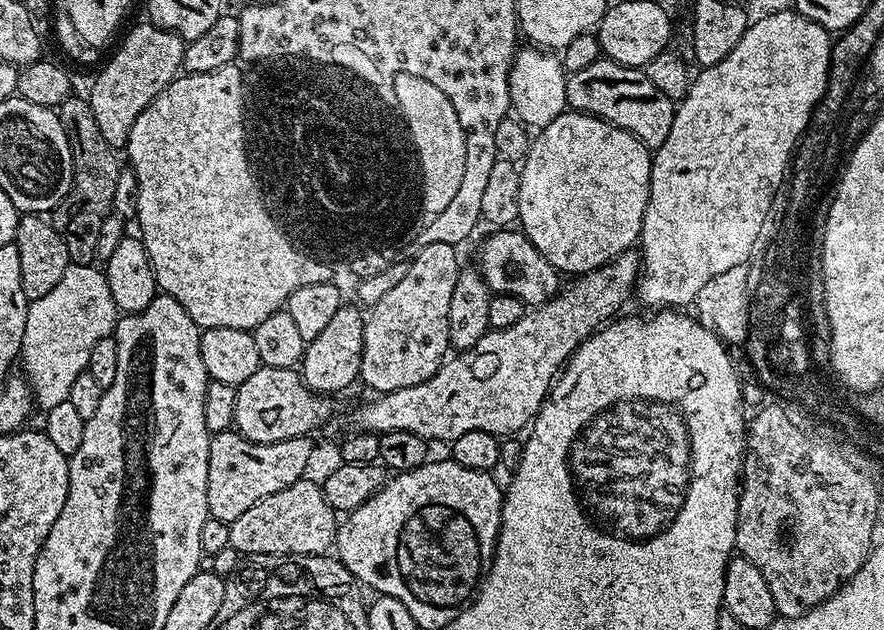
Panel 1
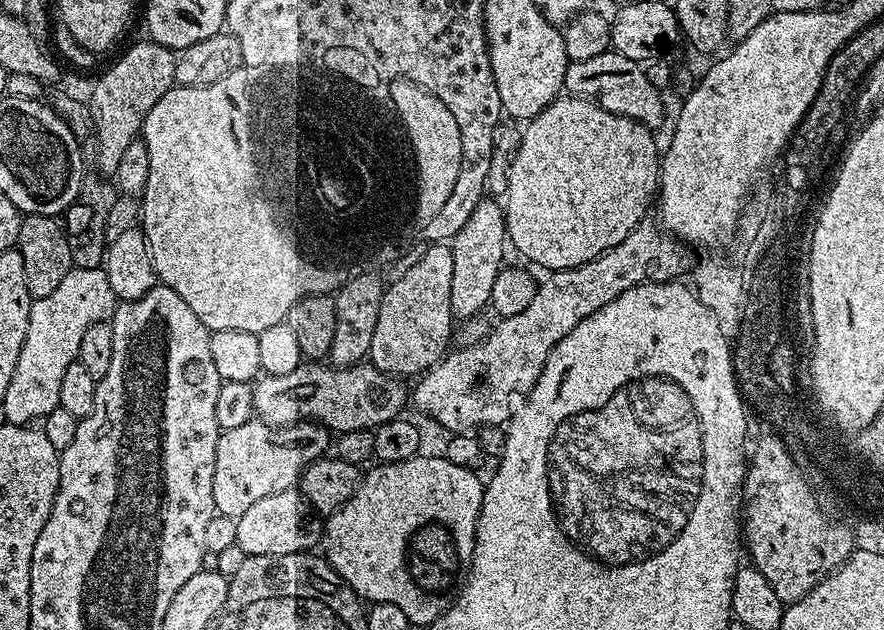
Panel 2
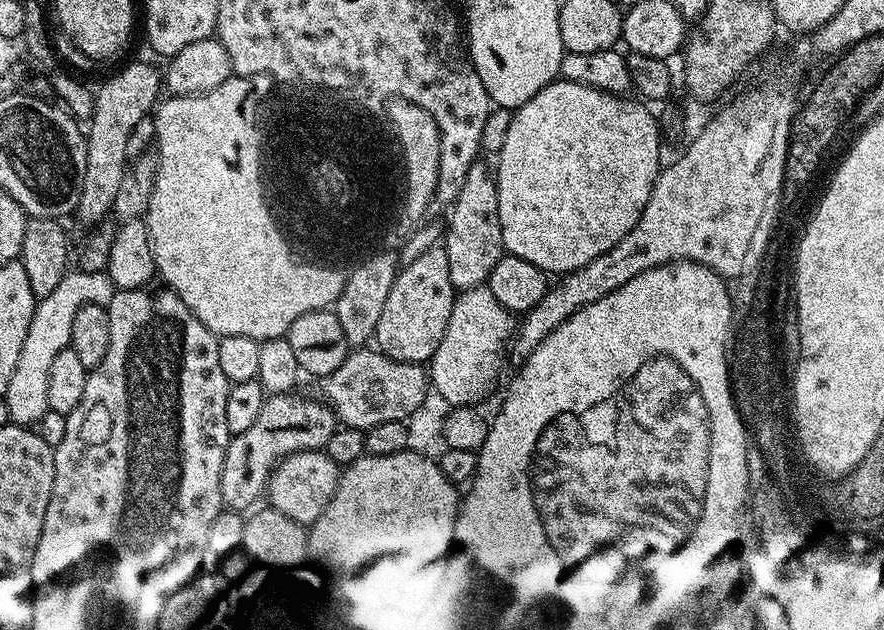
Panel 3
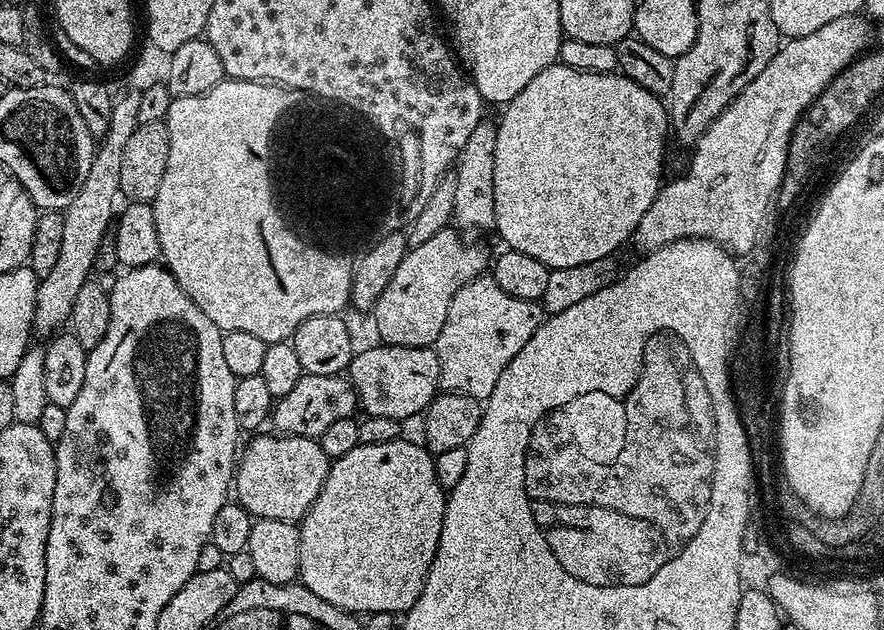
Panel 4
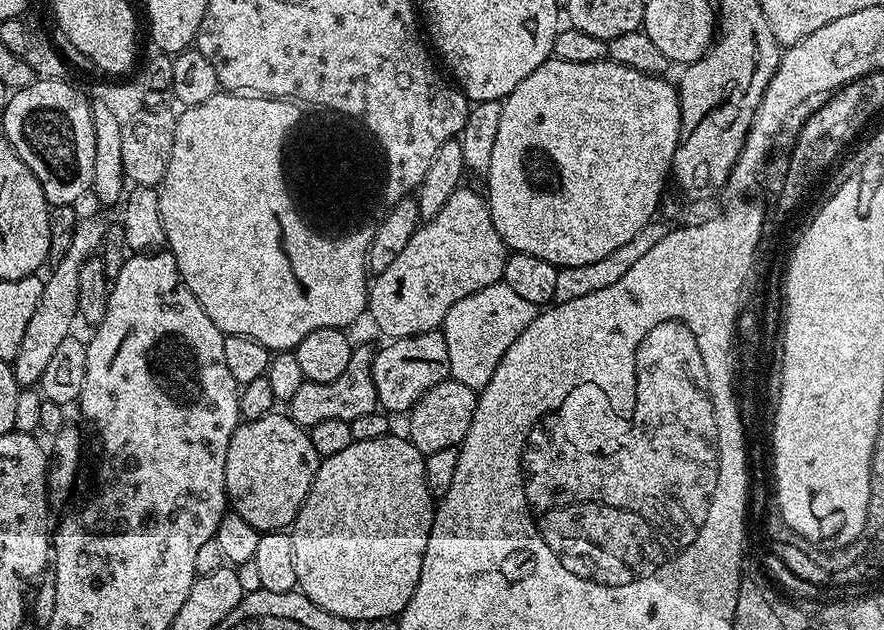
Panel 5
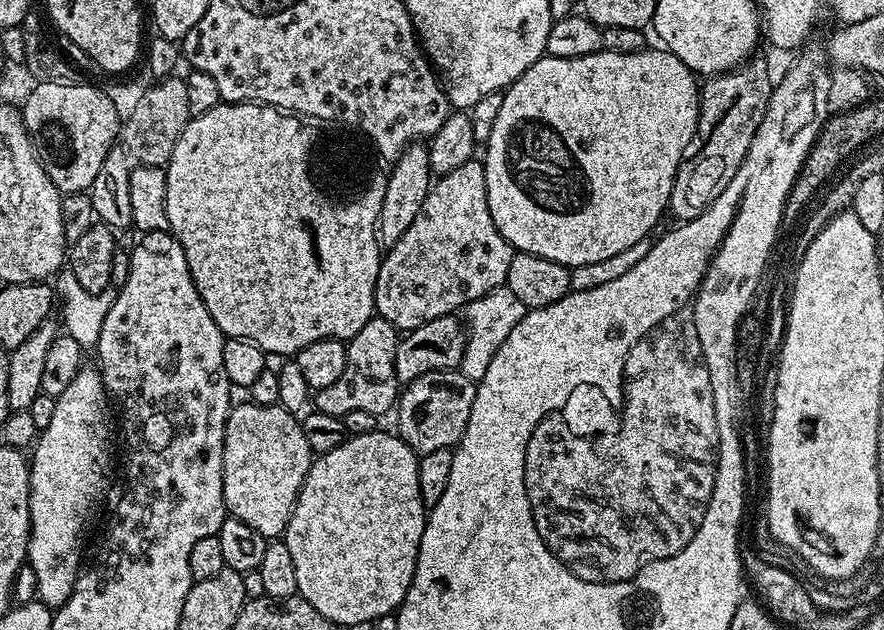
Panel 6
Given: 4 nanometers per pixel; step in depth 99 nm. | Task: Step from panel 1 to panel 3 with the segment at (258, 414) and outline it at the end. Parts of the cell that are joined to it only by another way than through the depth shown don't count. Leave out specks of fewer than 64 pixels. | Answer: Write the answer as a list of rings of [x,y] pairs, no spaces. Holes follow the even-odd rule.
[[[372,346],[349,351],[346,362],[319,381],[323,399],[336,411],[337,421],[346,428],[378,426],[378,422],[407,421],[418,409],[430,389],[424,364],[411,364],[390,358]]]

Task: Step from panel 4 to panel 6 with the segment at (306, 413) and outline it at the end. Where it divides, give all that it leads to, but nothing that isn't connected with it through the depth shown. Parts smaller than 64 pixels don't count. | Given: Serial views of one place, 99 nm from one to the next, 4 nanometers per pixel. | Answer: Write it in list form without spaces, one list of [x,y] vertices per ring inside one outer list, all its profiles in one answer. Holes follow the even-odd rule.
[[[372,315],[347,341],[346,370],[342,370],[342,378],[331,386],[319,389],[314,396],[315,411],[331,416],[343,417],[350,410],[366,410],[366,414],[379,416],[398,403],[398,381],[394,370],[394,358],[400,345],[401,333],[386,318]]]

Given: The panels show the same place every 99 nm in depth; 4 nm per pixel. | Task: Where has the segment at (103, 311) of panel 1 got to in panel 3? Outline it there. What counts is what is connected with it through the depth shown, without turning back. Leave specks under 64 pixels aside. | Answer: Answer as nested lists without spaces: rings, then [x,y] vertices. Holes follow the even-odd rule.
[[[70,270],[64,275],[62,282],[58,282],[57,288],[37,303],[30,318],[30,330],[26,330],[26,342],[22,345],[14,374],[10,378],[10,386],[6,386],[6,394],[2,397],[11,423],[21,426],[39,425],[42,414],[49,412],[46,389],[50,379],[50,366],[54,363],[55,356],[70,345],[74,314],[78,314],[84,304],[106,306],[117,290],[107,272]]]

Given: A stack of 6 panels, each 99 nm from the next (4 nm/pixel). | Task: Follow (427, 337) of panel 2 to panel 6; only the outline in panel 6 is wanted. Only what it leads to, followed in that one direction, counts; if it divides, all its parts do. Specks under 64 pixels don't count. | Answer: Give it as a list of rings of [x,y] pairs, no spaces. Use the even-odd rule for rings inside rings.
[[[476,158],[462,162],[458,170],[450,170],[450,174],[439,177],[433,183],[410,230],[406,230],[406,234],[402,234],[402,238],[398,238],[394,247],[387,249],[381,259],[376,279],[375,315],[386,318],[386,322],[407,334],[426,322],[434,322],[434,318],[459,313],[465,305],[490,294],[507,281],[513,255],[512,245],[502,238],[498,226],[494,226],[494,218],[490,218],[483,163]]]

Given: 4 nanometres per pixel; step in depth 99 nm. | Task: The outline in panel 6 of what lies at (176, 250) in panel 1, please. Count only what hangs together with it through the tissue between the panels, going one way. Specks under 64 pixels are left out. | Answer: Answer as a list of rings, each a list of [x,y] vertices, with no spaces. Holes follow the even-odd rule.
[[[221,102],[214,110],[206,110],[206,114],[189,119],[182,130],[178,142],[174,146],[174,154],[168,159],[166,171],[166,214],[168,215],[168,231],[176,237],[186,254],[186,262],[190,266],[190,274],[194,278],[194,286],[206,306],[210,310],[210,318],[224,333],[233,340],[249,340],[257,344],[266,354],[272,352],[280,358],[292,358],[296,353],[310,346],[310,342],[319,340],[351,340],[376,310],[376,279],[382,259],[382,249],[376,245],[376,223],[380,213],[379,204],[386,190],[386,181],[372,184],[372,192],[365,196],[365,204],[336,208],[328,204],[328,200],[320,200],[316,192],[312,192],[312,184],[308,184],[308,176],[304,176],[304,144],[306,138],[300,136],[296,129],[296,120],[287,120],[285,116],[276,116],[276,112],[268,112],[268,108],[251,108],[247,104],[229,104]]]

